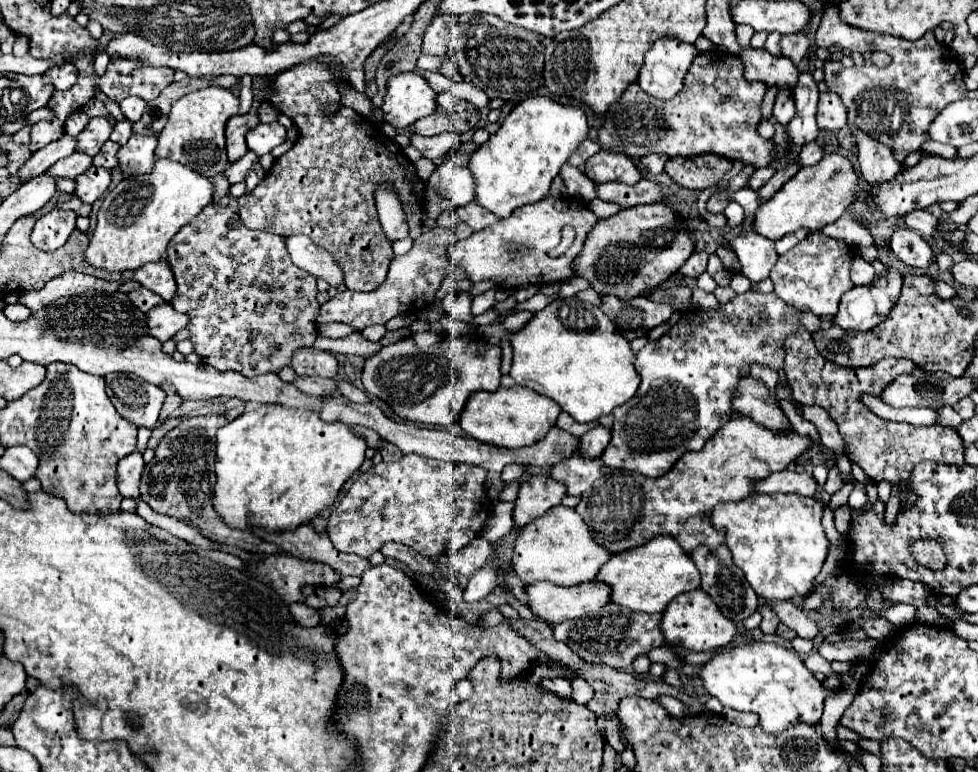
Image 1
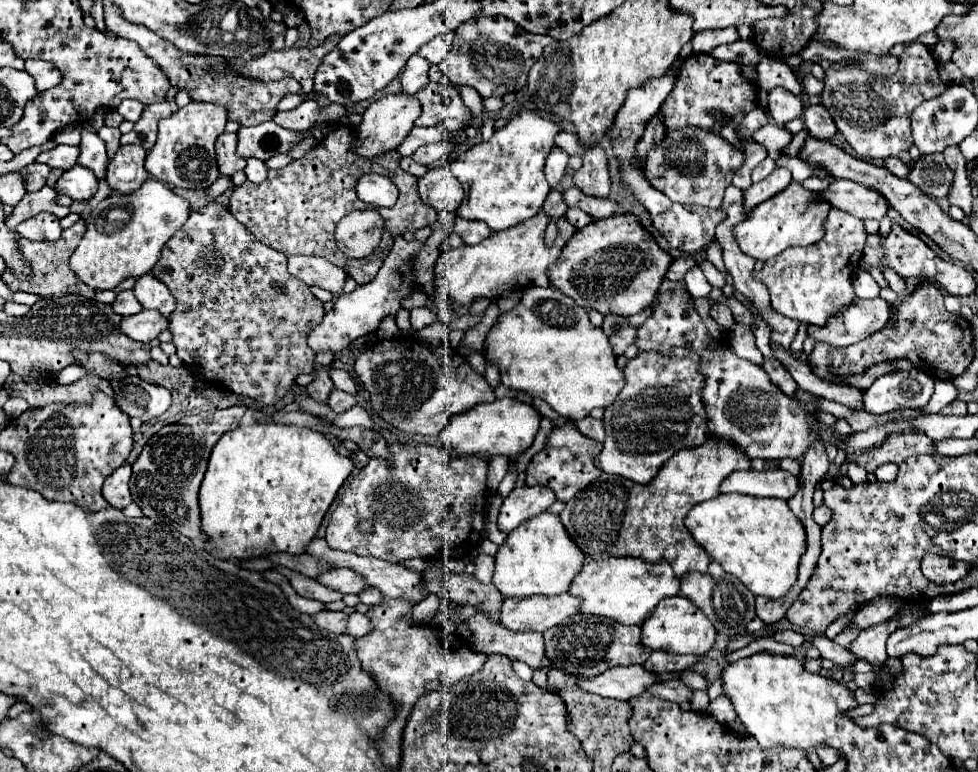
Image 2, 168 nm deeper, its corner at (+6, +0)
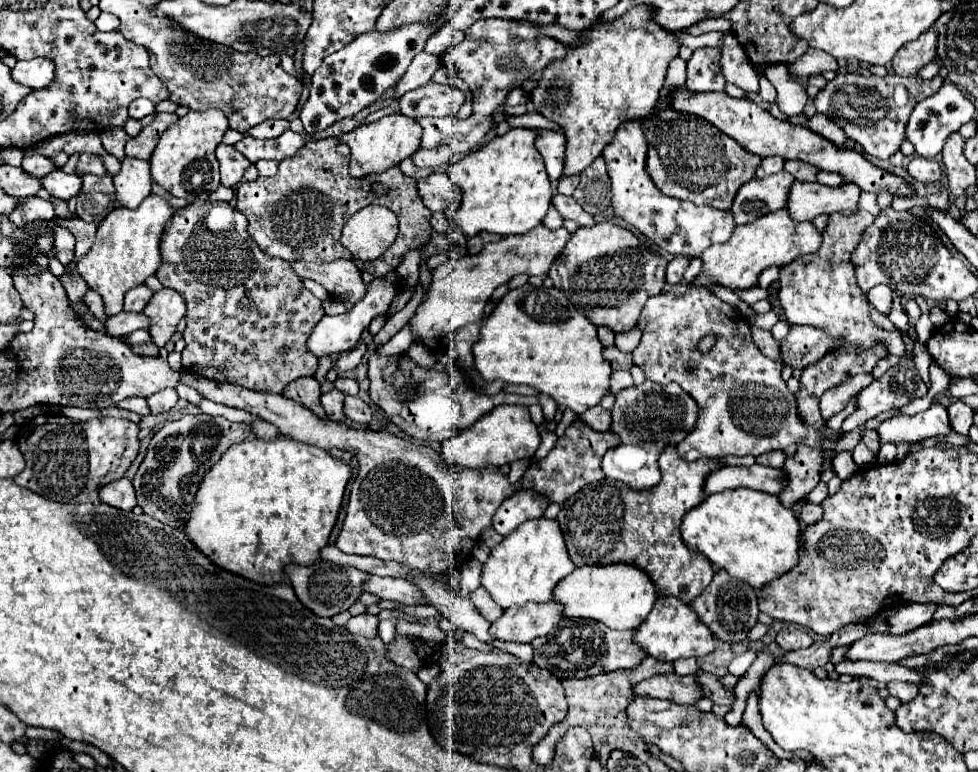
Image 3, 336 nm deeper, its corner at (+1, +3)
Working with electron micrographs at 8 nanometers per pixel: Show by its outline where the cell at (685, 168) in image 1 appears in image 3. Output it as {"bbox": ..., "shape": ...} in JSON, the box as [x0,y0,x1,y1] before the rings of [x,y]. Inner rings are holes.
{"bbox":[644,110,762,210],"shape":[[[678,110],[650,114],[644,120],[644,134],[648,140],[646,170],[654,184],[666,196],[688,200],[698,206],[730,210],[738,188],[754,178],[762,160],[710,122]]]}

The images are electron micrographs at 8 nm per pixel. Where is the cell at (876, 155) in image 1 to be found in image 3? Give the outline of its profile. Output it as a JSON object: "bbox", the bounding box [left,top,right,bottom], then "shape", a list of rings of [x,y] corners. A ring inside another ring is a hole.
{"bbox":[908,158,940,184],"shape":[[[914,158],[908,166],[910,170],[910,176],[914,176],[916,180],[928,184],[928,182],[934,182],[940,178],[940,166],[934,162],[934,160],[924,160],[924,158]]]}

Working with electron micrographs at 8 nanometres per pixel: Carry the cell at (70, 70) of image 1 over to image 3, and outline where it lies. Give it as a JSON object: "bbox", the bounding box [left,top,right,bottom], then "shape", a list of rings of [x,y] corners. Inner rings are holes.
{"bbox":[12,58,56,88],"shape":[[[50,58],[18,60],[12,68],[12,78],[30,88],[46,88],[56,78],[56,68]]]}

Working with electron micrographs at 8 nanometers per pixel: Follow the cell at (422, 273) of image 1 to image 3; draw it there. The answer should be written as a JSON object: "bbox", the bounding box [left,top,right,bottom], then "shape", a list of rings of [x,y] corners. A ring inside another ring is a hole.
{"bbox":[308,270,400,358],"shape":[[[390,270],[386,276],[380,276],[380,278],[374,278],[370,284],[368,284],[368,290],[366,290],[366,296],[352,304],[350,310],[346,310],[344,314],[338,314],[338,316],[324,316],[316,328],[312,330],[310,338],[308,338],[308,350],[314,352],[318,358],[320,356],[332,356],[332,354],[342,354],[342,352],[348,352],[356,346],[356,342],[360,340],[362,332],[370,326],[370,322],[378,316],[388,316],[388,308],[394,300],[394,296],[398,294],[400,290],[400,276],[396,274],[396,270]]]}

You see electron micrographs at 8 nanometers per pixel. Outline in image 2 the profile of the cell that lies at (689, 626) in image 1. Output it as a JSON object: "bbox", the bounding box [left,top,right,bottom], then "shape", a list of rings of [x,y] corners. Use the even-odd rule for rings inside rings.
{"bbox":[641,595,717,655],"shape":[[[681,595],[675,597],[667,597],[663,599],[655,611],[651,613],[651,617],[641,625],[641,643],[649,649],[661,649],[667,653],[675,653],[675,655],[705,655],[713,643],[715,643],[717,631],[711,625],[711,621],[707,621],[705,613],[699,611],[699,607],[695,607],[691,601],[687,601]]]}

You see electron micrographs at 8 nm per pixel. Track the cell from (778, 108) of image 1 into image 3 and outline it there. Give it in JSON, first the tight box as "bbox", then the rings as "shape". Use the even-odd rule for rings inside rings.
{"bbox":[766,64,808,116],"shape":[[[772,64],[766,66],[766,78],[774,84],[774,88],[778,90],[776,96],[776,104],[778,108],[786,114],[786,116],[796,116],[804,110],[804,104],[808,100],[806,90],[802,86],[802,82],[794,76],[788,74],[786,64]]]}

